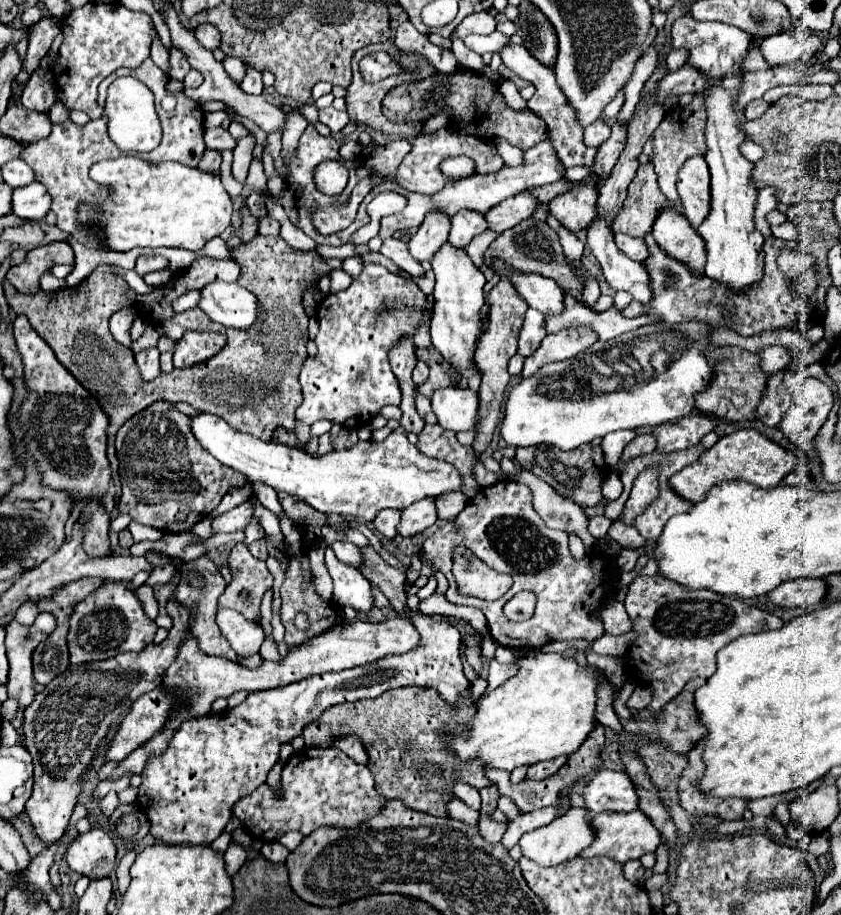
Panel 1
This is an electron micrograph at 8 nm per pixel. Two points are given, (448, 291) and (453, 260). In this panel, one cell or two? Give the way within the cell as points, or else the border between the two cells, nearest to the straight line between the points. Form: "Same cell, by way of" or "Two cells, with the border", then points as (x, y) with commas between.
Same cell, by way of (450, 276)

